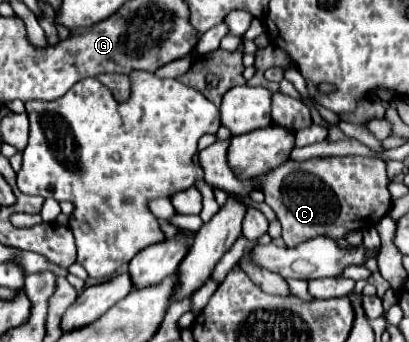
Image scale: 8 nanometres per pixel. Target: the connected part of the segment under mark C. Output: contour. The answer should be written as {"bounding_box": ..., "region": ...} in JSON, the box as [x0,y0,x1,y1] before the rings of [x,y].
{"bounding_box":[199,137,391,247],"region":[[[231,137],[225,141],[217,141],[211,147],[199,151],[199,161],[205,171],[205,181],[211,187],[219,187],[229,193],[239,193],[239,195],[249,195],[253,189],[263,191],[267,197],[267,205],[277,213],[281,227],[283,227],[283,241],[287,247],[295,247],[307,239],[313,239],[315,235],[331,235],[333,239],[343,239],[347,231],[351,229],[369,229],[377,225],[381,217],[387,215],[389,205],[391,205],[391,195],[389,195],[389,181],[385,173],[385,163],[375,157],[361,157],[361,155],[347,155],[347,157],[311,157],[307,161],[293,161],[289,159],[287,163],[275,167],[269,173],[263,173],[253,179],[237,179],[237,175],[231,171],[227,163],[227,149],[229,149]]]}

